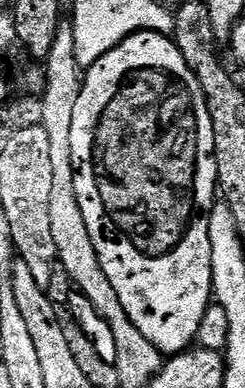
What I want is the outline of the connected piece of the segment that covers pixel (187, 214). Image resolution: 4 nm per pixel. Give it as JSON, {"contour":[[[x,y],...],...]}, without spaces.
{"contour":[[[134,32],[116,48],[109,50],[109,54],[105,54],[96,64],[86,69],[83,89],[73,112],[71,159],[75,197],[81,206],[85,224],[89,226],[99,261],[107,277],[113,282],[113,288],[117,290],[117,296],[121,298],[121,304],[125,306],[125,312],[129,314],[133,326],[137,326],[137,330],[141,330],[141,334],[145,334],[145,338],[149,338],[149,342],[153,342],[153,346],[157,346],[164,354],[182,354],[188,351],[196,343],[204,327],[209,315],[207,307],[213,304],[213,246],[209,236],[209,224],[211,211],[217,203],[219,167],[215,157],[215,123],[211,121],[207,96],[203,93],[197,74],[193,74],[189,62],[185,60],[170,35],[161,32]]]}

